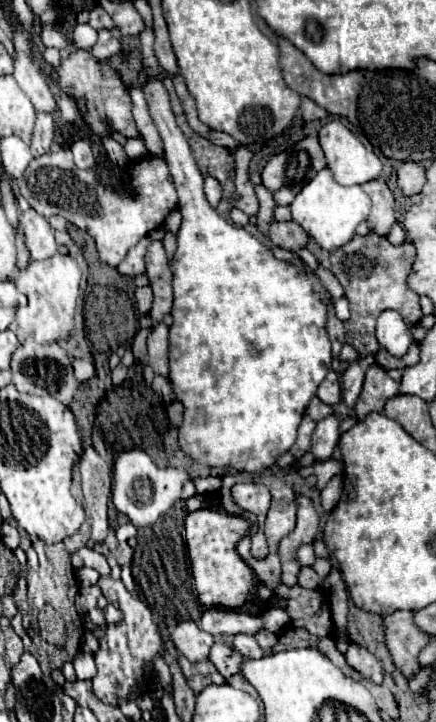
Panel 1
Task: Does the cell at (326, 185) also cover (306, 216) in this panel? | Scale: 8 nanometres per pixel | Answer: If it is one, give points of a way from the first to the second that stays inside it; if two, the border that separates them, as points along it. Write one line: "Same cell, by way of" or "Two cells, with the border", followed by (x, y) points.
Same cell, by way of (310, 199)

